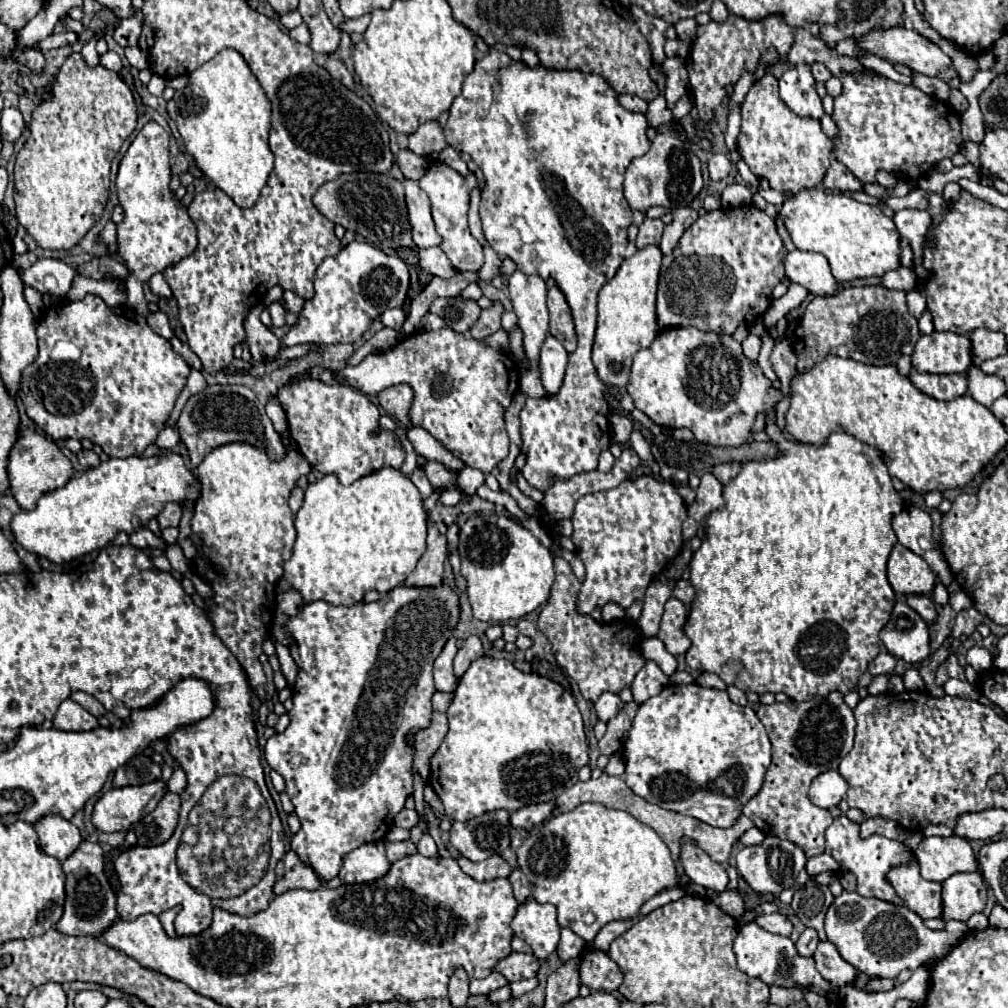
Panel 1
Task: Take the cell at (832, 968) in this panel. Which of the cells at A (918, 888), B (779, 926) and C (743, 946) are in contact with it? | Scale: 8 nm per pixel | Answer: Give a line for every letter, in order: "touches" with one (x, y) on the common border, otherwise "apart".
A: apart
B: apart
C: touches (821, 974)

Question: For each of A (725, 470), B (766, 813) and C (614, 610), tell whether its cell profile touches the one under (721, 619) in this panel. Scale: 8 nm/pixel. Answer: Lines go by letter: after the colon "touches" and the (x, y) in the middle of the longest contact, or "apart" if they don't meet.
A: touches (735, 476)
B: touches (819, 695)
C: apart

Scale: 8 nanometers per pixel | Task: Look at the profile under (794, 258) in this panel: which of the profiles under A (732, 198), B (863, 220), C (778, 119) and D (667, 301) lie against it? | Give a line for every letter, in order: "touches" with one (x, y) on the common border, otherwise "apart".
A: apart
B: touches (825, 257)
C: apart
D: touches (783, 265)

